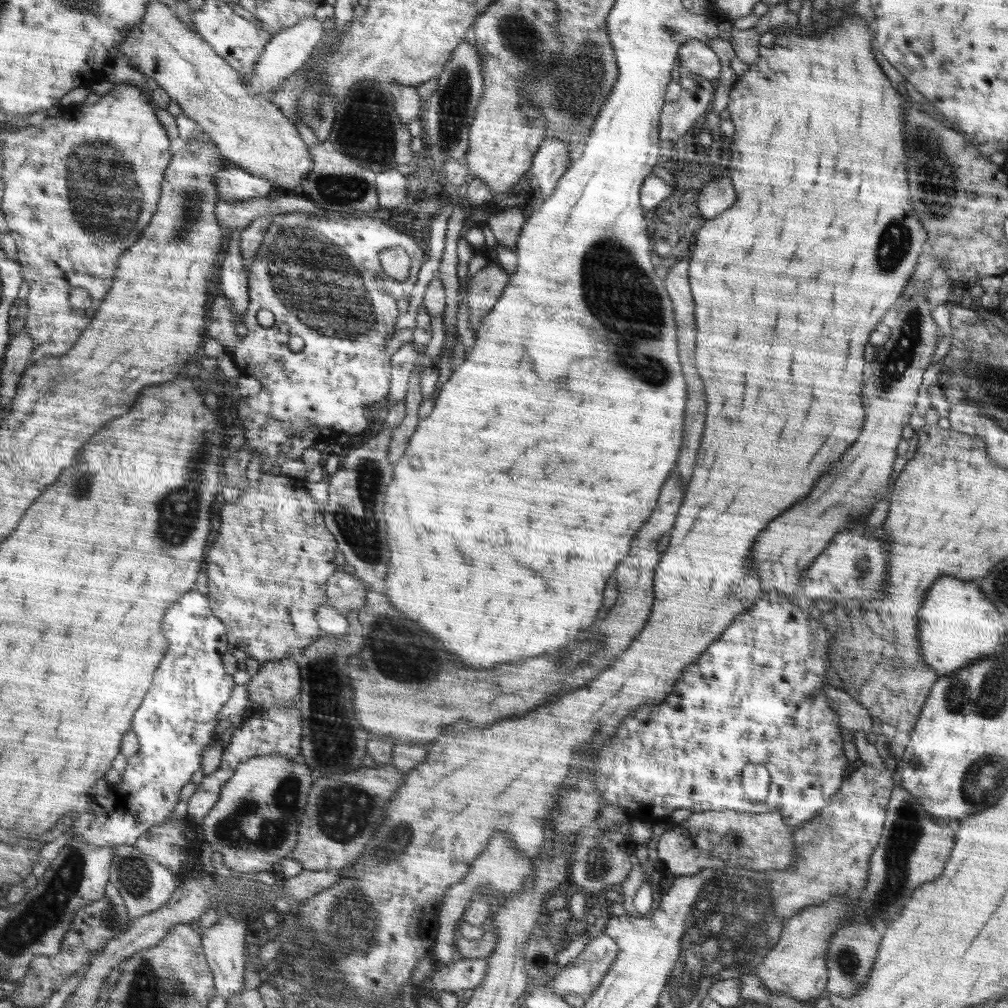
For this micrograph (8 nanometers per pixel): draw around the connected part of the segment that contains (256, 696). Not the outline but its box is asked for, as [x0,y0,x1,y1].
[247,657,301,708]

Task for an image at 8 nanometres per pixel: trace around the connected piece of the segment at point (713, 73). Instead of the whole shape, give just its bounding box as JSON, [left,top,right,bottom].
[676,39,720,82]

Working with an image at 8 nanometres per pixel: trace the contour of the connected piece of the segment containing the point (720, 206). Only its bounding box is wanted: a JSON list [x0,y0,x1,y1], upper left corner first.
[697,176,736,220]

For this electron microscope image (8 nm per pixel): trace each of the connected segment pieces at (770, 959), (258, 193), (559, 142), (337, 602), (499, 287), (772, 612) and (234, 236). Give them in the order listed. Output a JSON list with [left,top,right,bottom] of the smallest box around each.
[[753,896,851,1002],[215,159,274,202],[530,135,572,200],[327,570,369,615],[459,260,508,333],[596,589,850,828],[222,230,249,338]]

